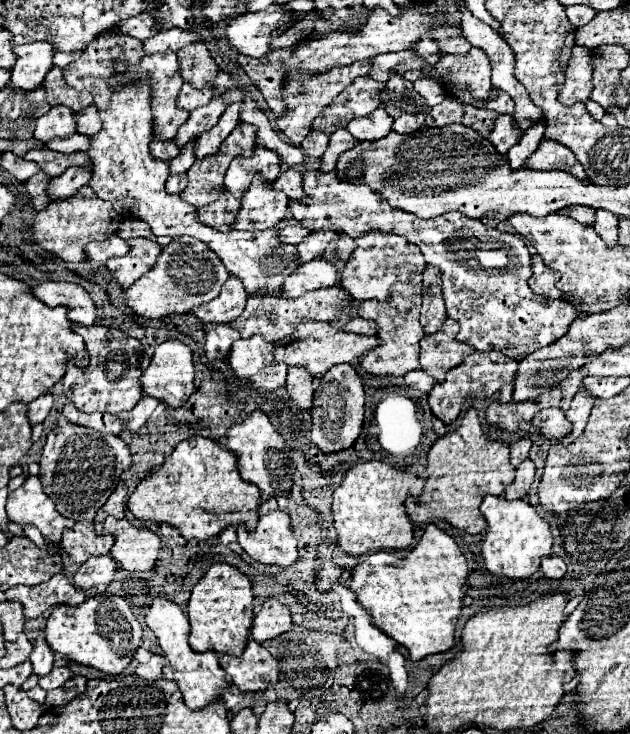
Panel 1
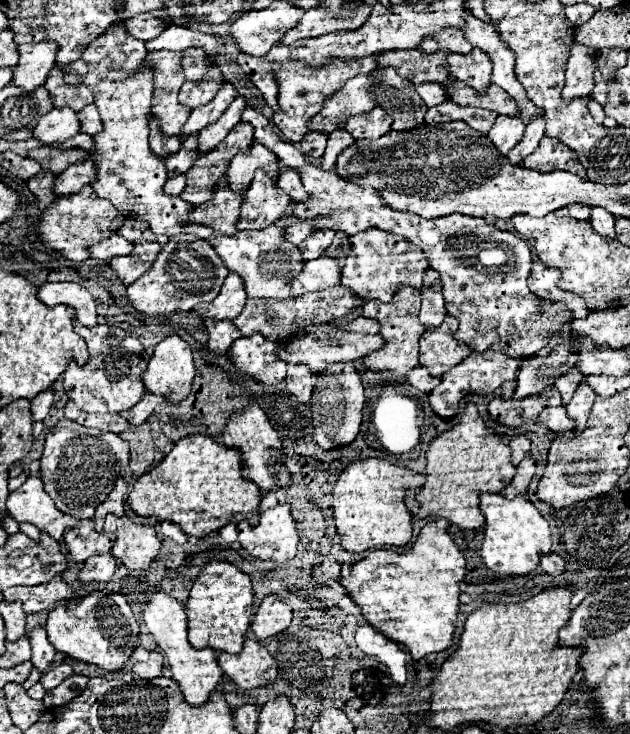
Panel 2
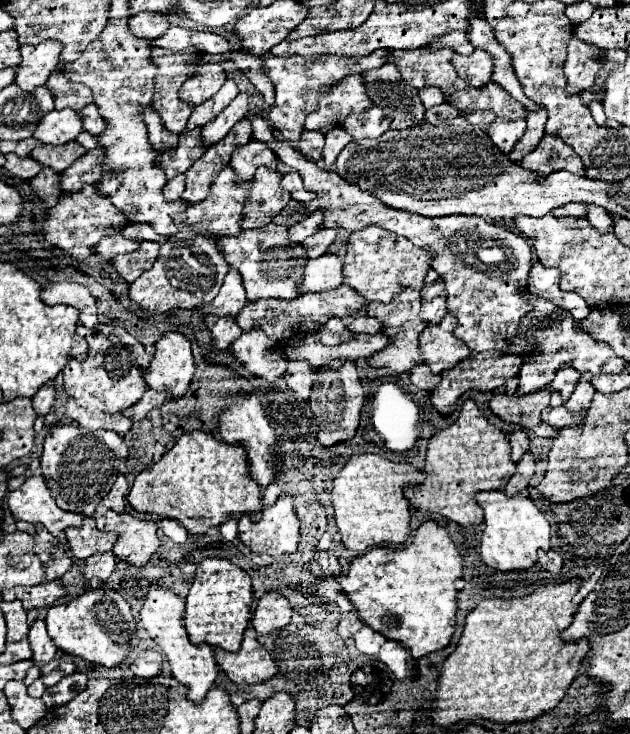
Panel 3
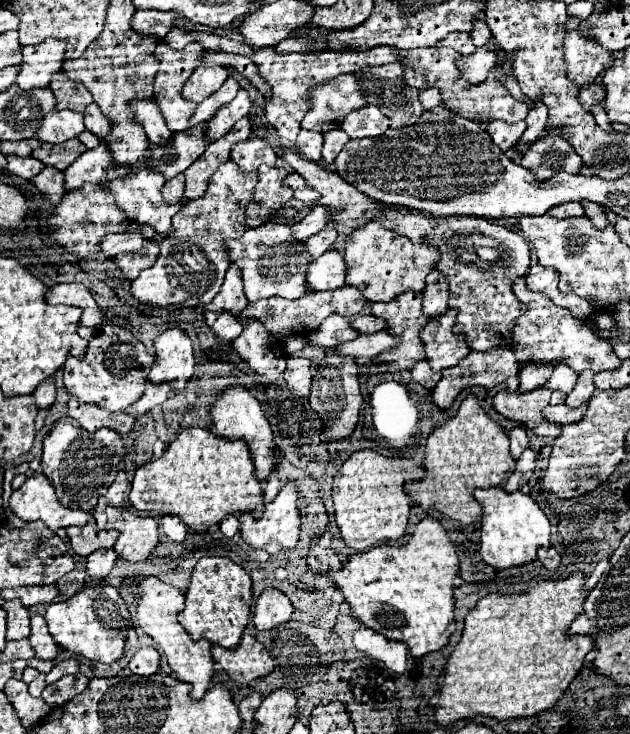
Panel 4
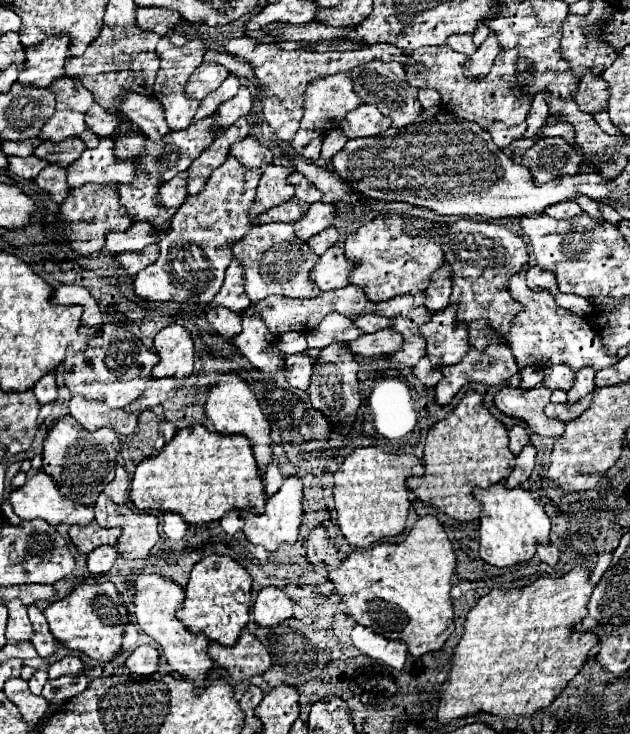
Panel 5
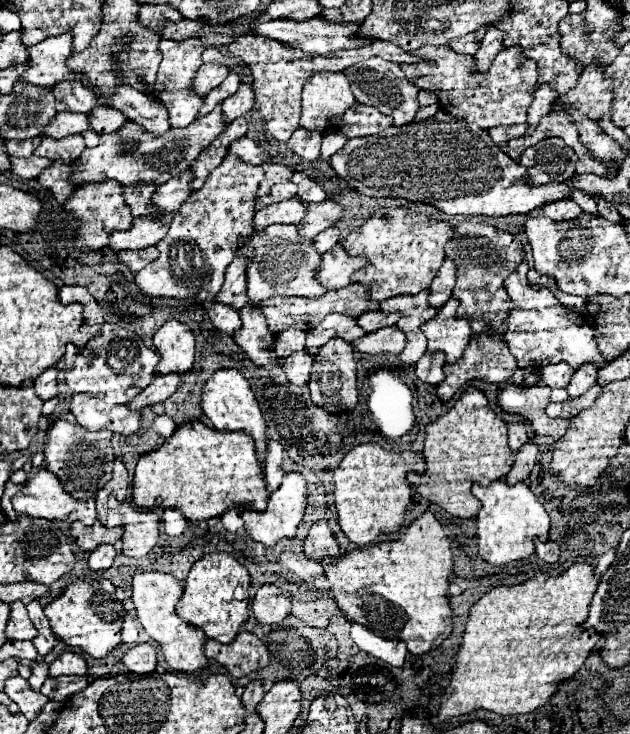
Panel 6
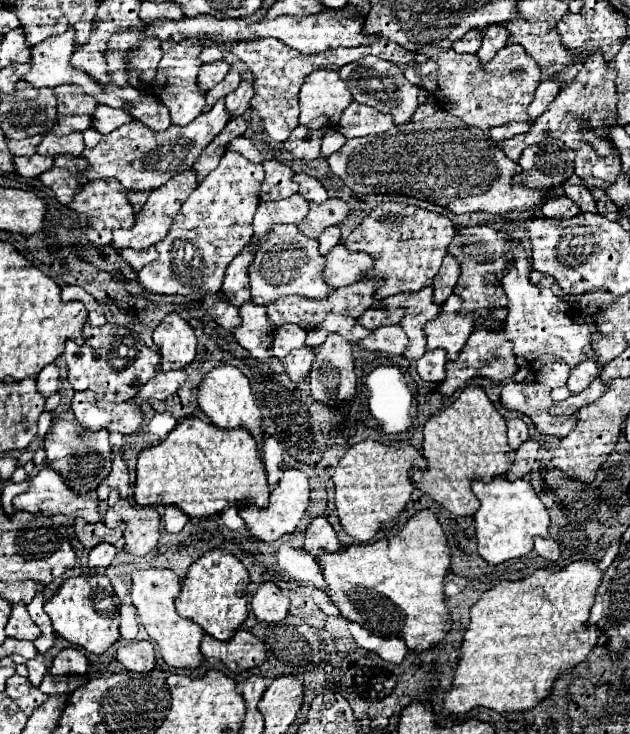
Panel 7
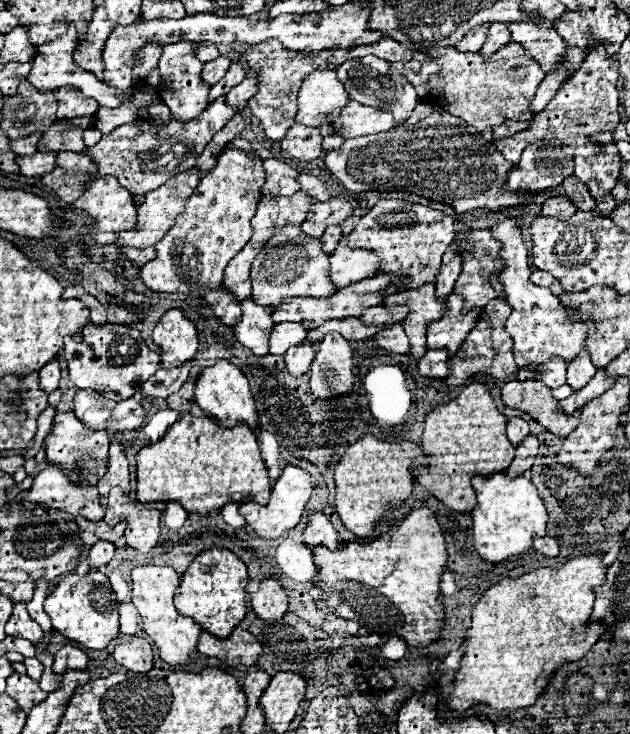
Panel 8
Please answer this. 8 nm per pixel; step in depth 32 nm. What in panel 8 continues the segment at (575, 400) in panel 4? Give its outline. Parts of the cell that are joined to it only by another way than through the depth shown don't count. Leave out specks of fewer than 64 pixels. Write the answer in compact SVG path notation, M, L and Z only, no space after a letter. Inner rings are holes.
M582 352L572 364L568 364L568 380L566 380L566 384L574 392L578 392L578 390L582 390L590 382L590 378L596 372L598 372L598 368L592 364L588 352Z

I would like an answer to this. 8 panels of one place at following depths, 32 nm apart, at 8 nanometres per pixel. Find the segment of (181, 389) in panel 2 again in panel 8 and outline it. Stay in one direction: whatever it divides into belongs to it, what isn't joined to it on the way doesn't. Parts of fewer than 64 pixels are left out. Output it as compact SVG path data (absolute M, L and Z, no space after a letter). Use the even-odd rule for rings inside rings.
M168 310L154 328L154 344L162 350L164 368L182 366L196 356L196 326L180 310Z

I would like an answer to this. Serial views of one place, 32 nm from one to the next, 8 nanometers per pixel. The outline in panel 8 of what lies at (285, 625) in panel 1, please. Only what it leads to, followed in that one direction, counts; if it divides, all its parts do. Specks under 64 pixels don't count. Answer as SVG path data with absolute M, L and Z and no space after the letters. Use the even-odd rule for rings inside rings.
M272 578L260 582L260 588L250 594L252 610L258 618L276 622L288 612L288 596L286 590Z

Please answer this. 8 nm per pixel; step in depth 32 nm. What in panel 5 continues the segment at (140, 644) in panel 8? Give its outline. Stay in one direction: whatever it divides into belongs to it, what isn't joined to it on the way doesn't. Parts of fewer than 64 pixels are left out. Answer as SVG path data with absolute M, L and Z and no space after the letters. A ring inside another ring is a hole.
M140 646L136 648L128 660L126 660L126 666L130 668L130 672L134 674L140 674L140 676L150 676L158 670L158 650L152 648L152 646Z

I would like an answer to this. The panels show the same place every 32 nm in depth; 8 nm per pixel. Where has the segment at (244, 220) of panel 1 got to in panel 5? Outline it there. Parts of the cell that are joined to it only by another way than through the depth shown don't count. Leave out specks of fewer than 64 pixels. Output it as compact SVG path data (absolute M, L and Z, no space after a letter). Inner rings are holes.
M264 164L262 166L262 178L256 188L256 198L248 210L248 218L252 224L258 224L258 216L282 202L288 202L294 198L294 188L286 184L286 178L290 176L290 168Z

